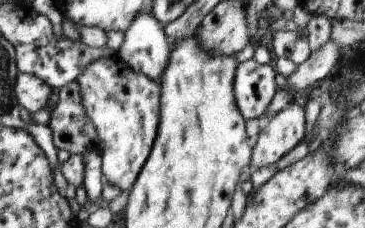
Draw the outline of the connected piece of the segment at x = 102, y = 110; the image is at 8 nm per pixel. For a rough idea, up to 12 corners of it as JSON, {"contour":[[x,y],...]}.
{"contour":[[119,56],[76,80],[104,183],[129,190],[159,120],[159,85]]}

